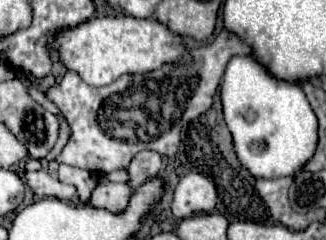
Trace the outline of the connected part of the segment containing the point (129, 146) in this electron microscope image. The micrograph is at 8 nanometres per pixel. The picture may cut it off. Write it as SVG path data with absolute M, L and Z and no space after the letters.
M223 30L215 42L189 50L185 64L173 62L143 74L123 74L101 88L87 86L81 76L67 70L63 80L47 92L47 98L63 112L71 126L71 136L57 156L57 162L99 176L127 168L131 158L141 150L155 150L163 156L175 154L181 128L209 110L223 70L231 56L237 54L251 54L251 48L235 34Z

